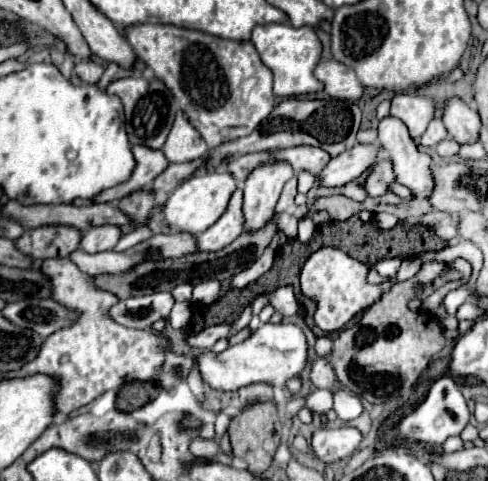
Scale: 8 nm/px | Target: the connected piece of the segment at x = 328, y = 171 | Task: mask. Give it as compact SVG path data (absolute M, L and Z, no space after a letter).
M355 145L341 155L333 157L317 177L321 187L341 187L361 173L365 173L377 159L377 149L373 145Z

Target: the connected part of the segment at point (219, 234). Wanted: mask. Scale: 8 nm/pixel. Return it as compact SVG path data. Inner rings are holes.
M237 189L229 201L227 211L223 213L223 217L211 225L207 231L203 231L201 235L197 235L197 251L201 253L213 253L213 251L221 251L221 247L229 245L233 239L237 239L243 233L243 213L241 213L241 205L243 205L243 191Z

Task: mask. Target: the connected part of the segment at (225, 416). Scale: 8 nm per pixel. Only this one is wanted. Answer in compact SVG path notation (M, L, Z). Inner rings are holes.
M221 411L221 413L217 415L217 419L215 419L215 431L217 431L215 439L217 439L217 441L221 441L223 433L227 431L227 427L229 427L229 419L231 419L231 415L229 415L227 411Z

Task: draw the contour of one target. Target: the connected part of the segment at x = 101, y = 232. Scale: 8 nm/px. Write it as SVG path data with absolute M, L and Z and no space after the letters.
M103 225L103 227L93 227L89 229L83 239L81 239L81 249L87 253L99 253L99 251L109 251L117 245L121 237L121 229L115 225Z

